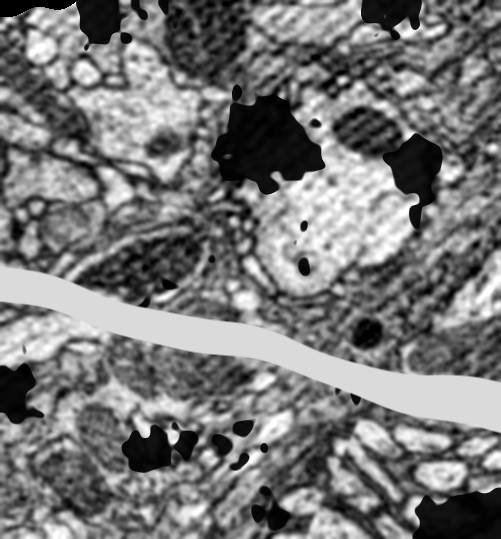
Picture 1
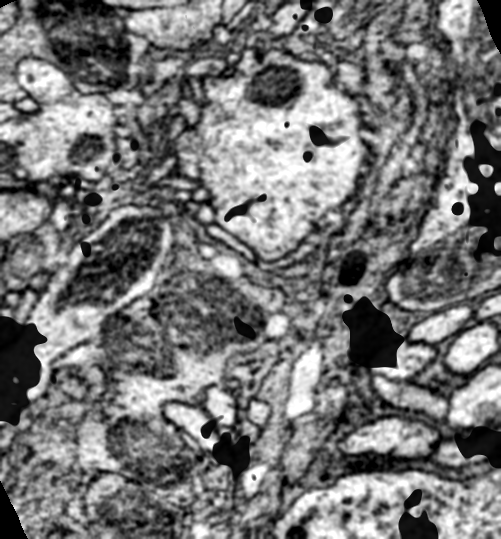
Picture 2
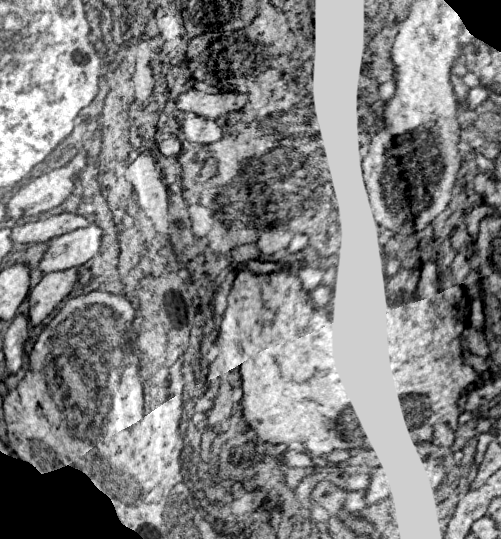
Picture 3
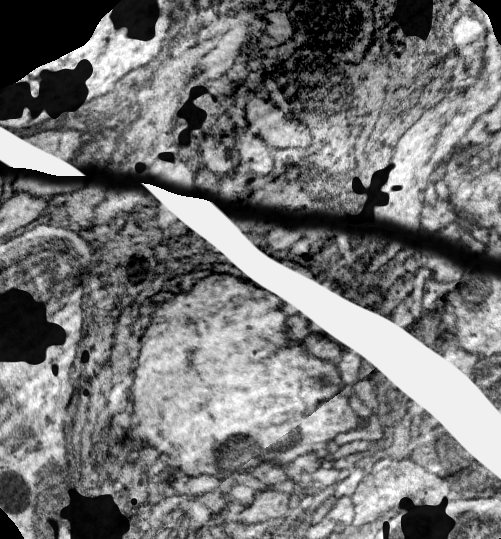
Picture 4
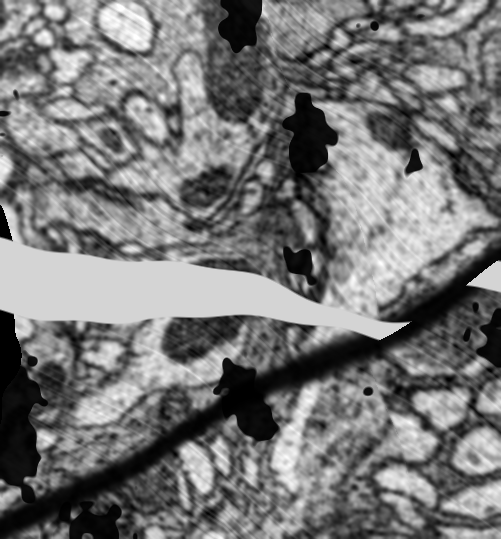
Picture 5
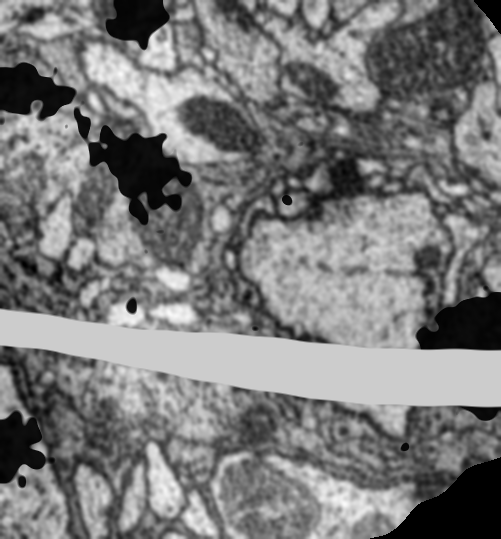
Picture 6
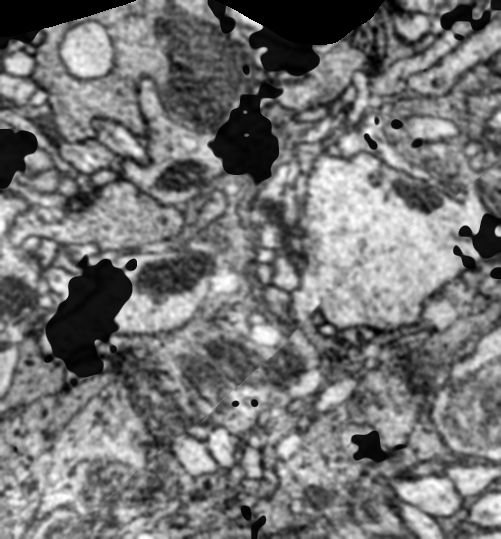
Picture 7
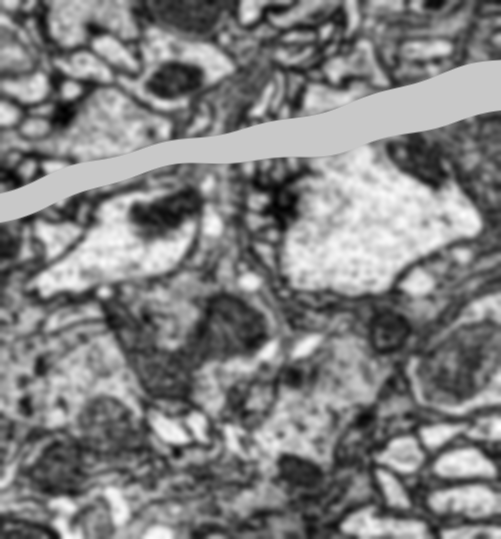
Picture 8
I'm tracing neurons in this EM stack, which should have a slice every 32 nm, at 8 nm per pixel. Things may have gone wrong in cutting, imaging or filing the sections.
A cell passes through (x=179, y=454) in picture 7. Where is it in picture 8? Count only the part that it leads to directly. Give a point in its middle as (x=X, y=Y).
(x=169, y=430)

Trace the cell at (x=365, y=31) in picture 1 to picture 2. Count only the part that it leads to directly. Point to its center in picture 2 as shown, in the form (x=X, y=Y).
(x=232, y=6)

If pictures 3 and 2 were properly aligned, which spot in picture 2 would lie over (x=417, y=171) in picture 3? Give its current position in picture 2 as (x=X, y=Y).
(x=117, y=254)

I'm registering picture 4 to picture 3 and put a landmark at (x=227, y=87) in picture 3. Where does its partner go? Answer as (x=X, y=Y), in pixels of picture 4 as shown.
(x=307, y=122)

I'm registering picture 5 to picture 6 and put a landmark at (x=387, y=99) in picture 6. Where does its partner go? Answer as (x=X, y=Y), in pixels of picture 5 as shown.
(x=254, y=120)

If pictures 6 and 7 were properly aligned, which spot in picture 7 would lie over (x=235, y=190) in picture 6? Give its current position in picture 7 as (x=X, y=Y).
(x=239, y=308)

